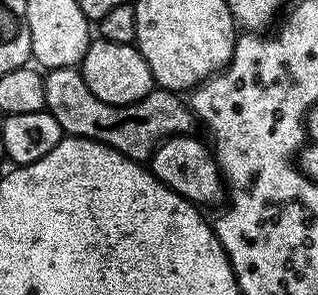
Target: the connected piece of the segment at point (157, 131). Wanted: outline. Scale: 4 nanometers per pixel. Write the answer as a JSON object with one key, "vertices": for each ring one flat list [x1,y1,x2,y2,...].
{"vertices":[[70,67,49,70,45,74,44,90,45,110,54,115,67,136,90,138,132,161,147,162,167,137,193,132,192,110,188,108,185,98,171,89,153,87,142,99,129,105,102,103,102,99,98,99,87,87,83,74,77,68]]}

